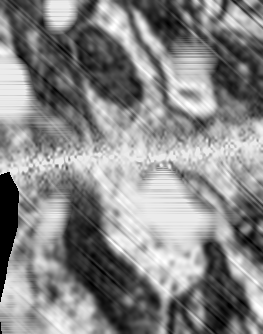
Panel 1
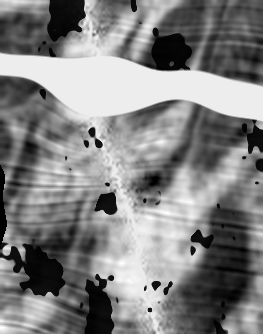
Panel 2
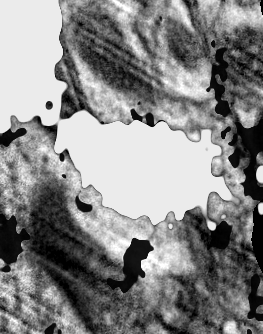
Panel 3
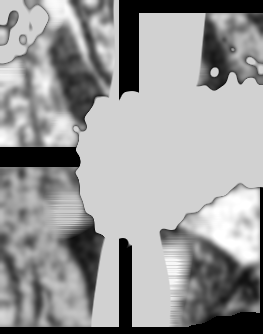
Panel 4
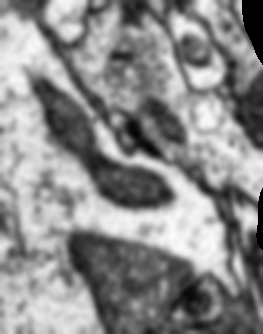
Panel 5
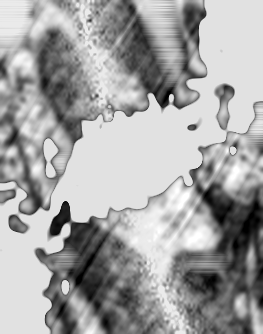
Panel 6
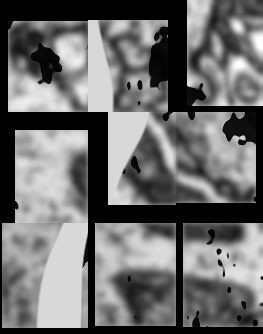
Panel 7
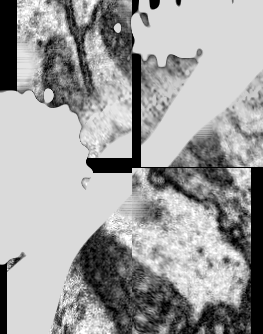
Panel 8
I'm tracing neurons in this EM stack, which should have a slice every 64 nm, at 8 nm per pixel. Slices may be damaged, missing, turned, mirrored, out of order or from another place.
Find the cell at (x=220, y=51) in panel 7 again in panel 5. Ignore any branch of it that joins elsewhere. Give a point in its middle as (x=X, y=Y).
(x=154, y=2)

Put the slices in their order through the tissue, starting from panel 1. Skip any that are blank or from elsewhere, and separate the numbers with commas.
1, 2, 3, 6, 8, 4, 5, 7

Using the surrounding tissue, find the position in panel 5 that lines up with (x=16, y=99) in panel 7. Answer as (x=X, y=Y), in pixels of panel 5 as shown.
(x=6, y=43)

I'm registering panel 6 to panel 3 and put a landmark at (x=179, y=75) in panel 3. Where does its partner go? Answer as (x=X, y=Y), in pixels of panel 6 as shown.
(x=190, y=48)

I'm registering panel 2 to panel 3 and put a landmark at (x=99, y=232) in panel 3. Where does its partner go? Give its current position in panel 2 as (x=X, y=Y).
(x=175, y=270)

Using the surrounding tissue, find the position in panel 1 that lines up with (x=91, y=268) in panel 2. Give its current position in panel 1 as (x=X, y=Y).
(x=219, y=268)

